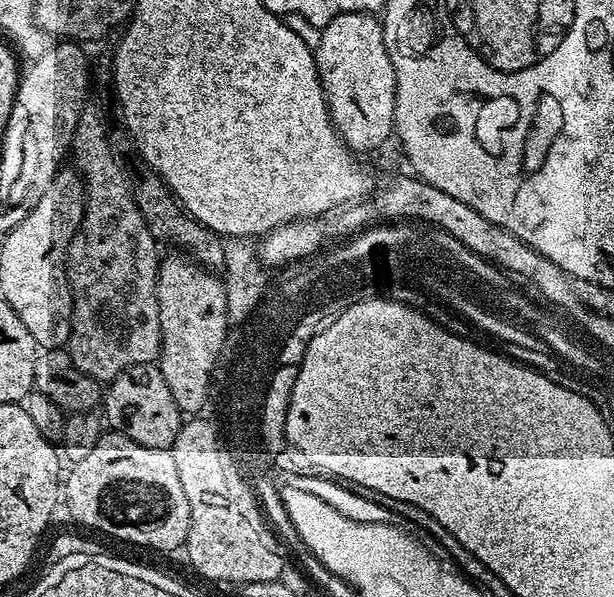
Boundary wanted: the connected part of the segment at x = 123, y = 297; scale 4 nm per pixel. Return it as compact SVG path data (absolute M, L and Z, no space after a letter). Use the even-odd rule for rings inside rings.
M85 110L82 114L79 115L79 121L77 122L77 130L75 131L75 137L71 140L71 150L70 155L75 156L75 161L73 161L73 167L76 172L79 173L80 176L83 177L83 186L85 189L85 203L83 205L83 221L79 224L79 229L76 230L74 238L71 239L71 245L67 247L67 282L71 285L71 339L69 341L69 351L71 357L73 358L73 362L77 366L77 370L81 370L85 374L89 374L94 380L98 380L100 382L110 382L115 379L115 377L121 375L126 368L132 368L133 366L137 366L138 364L150 364L152 362L158 361L159 359L159 349L163 347L163 338L161 334L161 318L159 317L159 302L158 296L155 293L155 287L159 282L159 261L161 259L161 252L158 252L155 247L157 247L157 241L153 234L147 229L147 224L145 222L145 218L140 214L137 206L134 204L134 198L131 197L129 191L128 181L125 179L125 172L123 176L123 168L119 163L121 163L120 157L116 155L115 149L113 149L112 144L108 140L108 125L103 125L103 120L98 116L97 113L91 112L91 110Z

